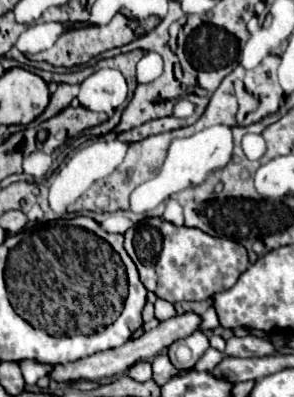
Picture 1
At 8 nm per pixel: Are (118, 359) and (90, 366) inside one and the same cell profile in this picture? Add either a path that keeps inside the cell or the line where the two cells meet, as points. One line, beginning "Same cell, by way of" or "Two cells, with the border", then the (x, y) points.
Same cell, by way of (104, 369)

